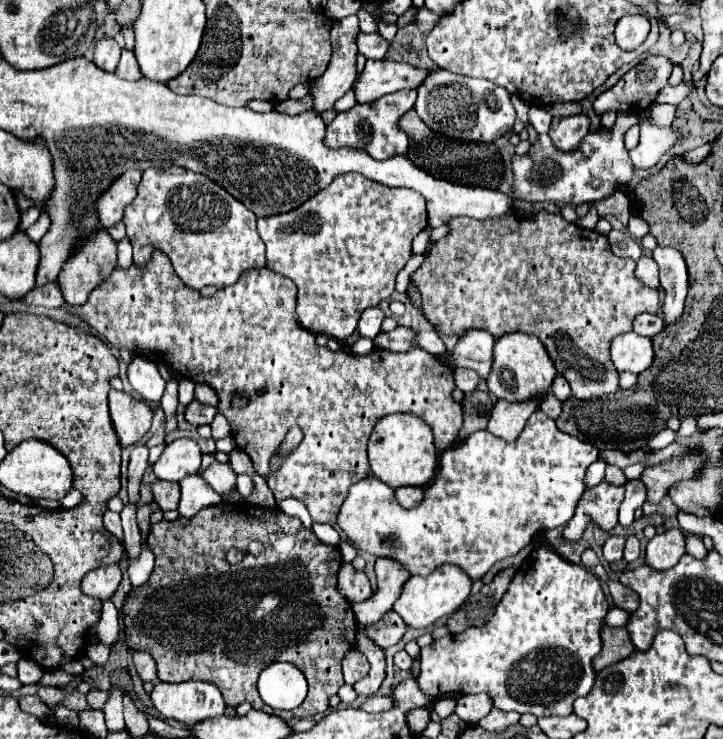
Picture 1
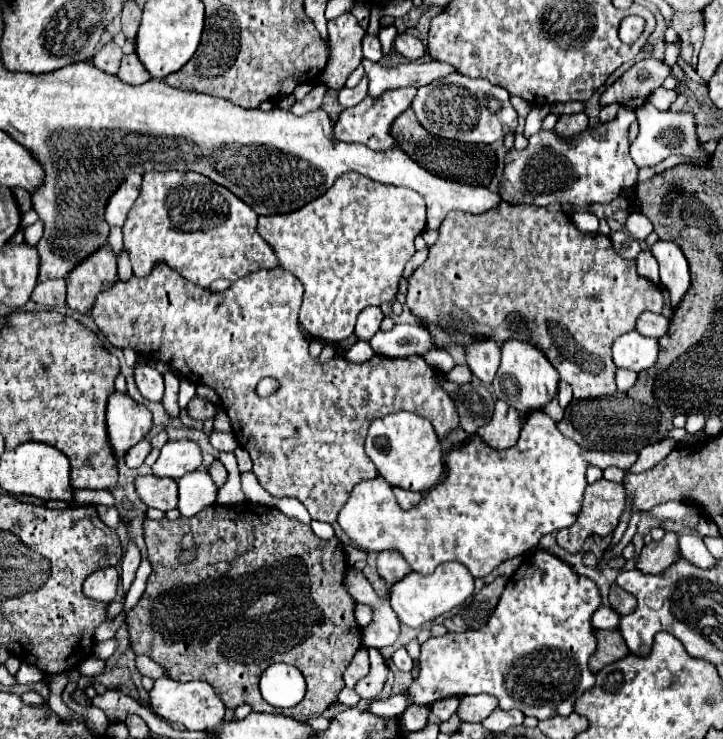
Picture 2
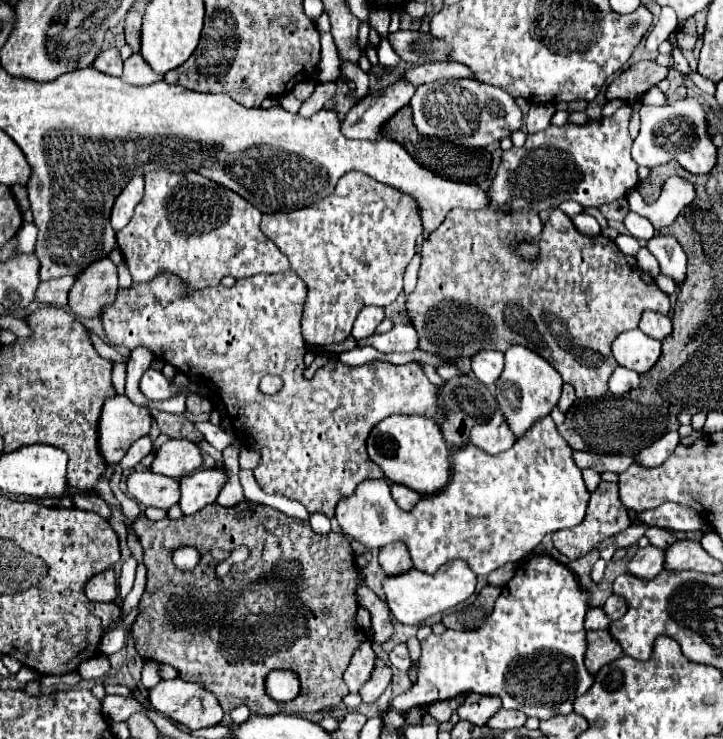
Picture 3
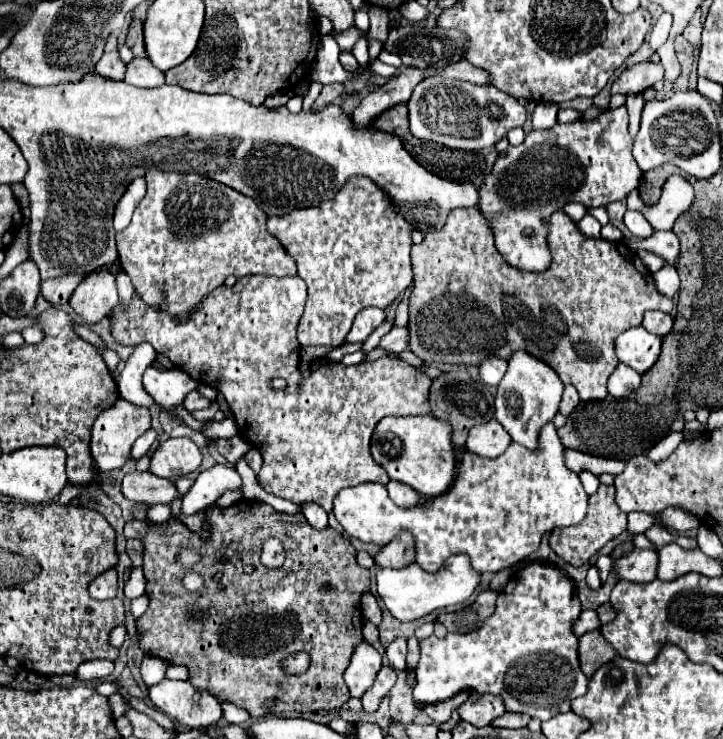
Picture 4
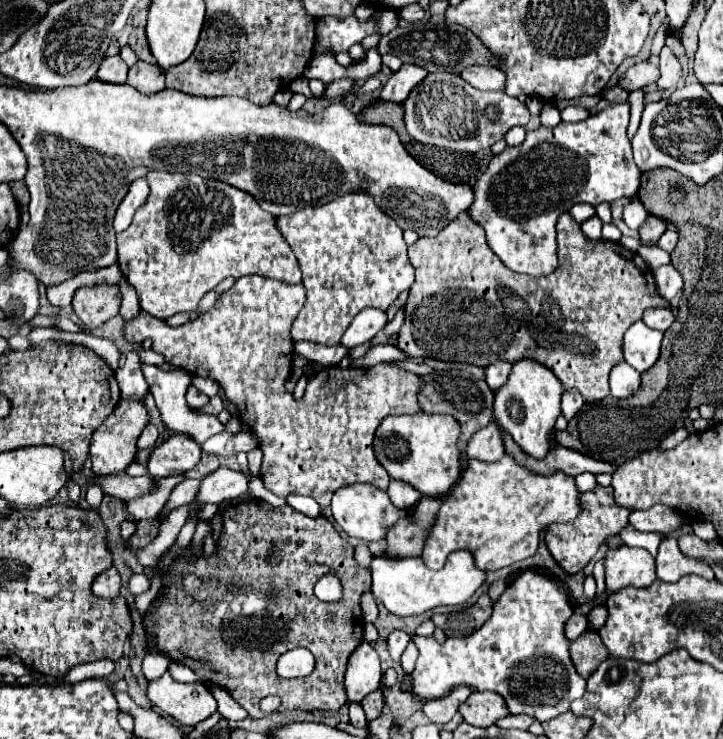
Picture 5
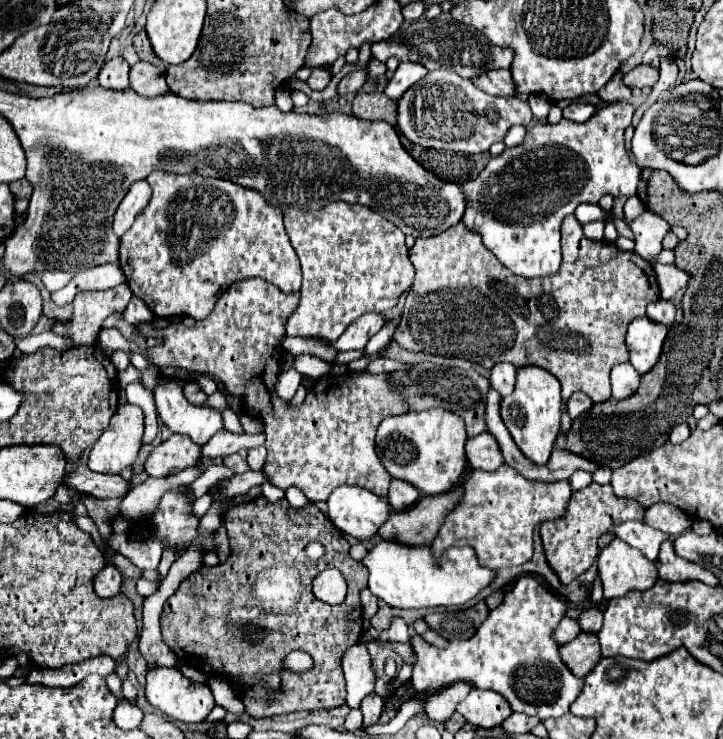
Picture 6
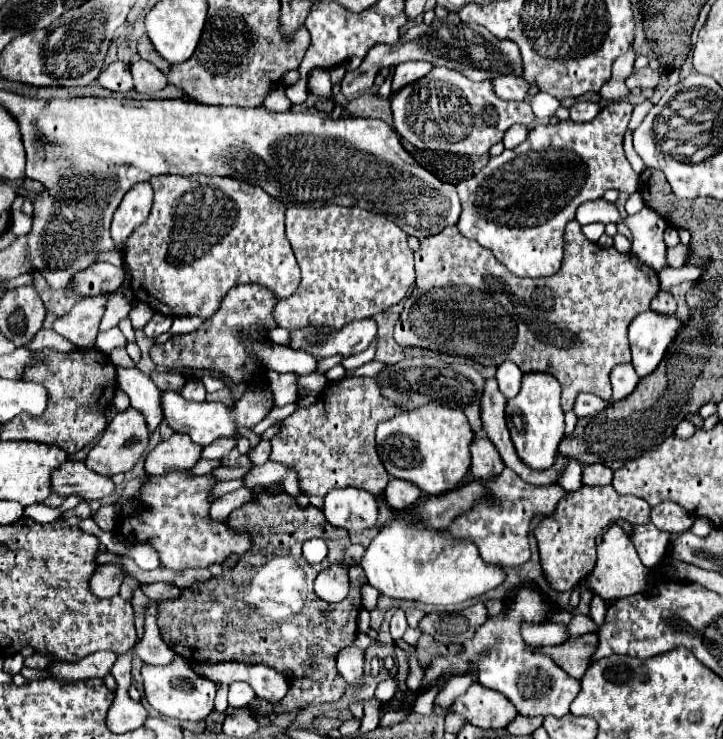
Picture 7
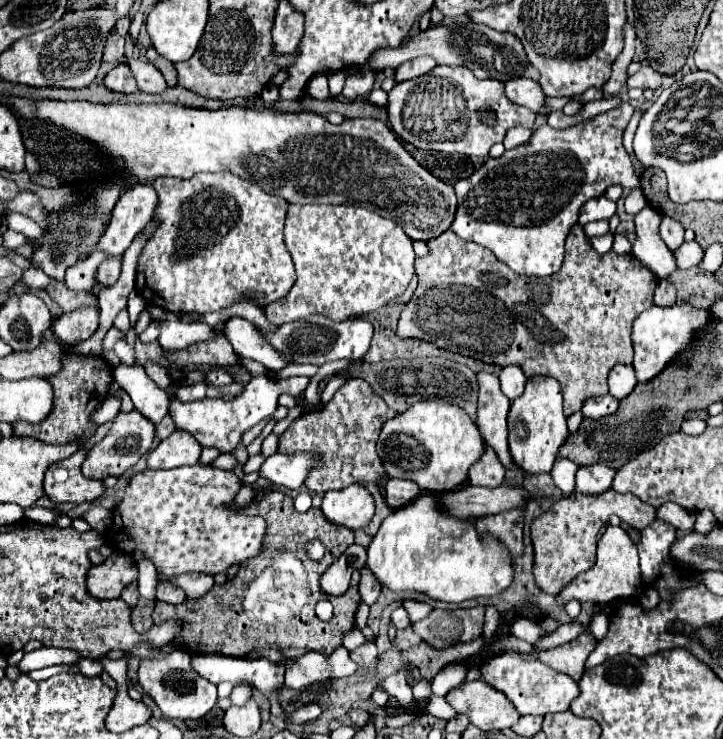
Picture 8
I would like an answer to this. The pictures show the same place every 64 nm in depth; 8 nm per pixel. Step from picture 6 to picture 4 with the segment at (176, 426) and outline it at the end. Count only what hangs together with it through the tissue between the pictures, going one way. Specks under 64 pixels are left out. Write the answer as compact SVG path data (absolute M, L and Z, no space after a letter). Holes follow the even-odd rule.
M150 366L144 372L144 390L154 398L156 404L164 408L172 408L176 404L182 404L186 394L198 386L196 380L192 380L186 372L180 368L172 370L158 370ZM226 418L222 422L208 422L204 428L204 436L208 438L232 438L236 436L236 422L234 418Z

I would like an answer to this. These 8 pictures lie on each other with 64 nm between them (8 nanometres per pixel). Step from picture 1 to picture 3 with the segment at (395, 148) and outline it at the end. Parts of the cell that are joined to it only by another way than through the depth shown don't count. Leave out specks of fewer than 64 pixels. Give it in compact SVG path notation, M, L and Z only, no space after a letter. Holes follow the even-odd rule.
M398 80L396 84L386 86L384 90L372 92L354 104L346 118L342 120L342 132L348 138L376 142L382 138L380 128L404 106L408 106L416 88L408 82Z

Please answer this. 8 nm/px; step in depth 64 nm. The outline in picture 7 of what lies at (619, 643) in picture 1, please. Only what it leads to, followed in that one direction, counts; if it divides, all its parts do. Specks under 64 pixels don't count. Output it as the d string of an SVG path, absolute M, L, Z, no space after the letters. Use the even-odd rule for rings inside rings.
M592 632L592 634L582 634L578 638L570 638L560 646L542 646L534 651L550 654L554 662L560 668L564 668L570 676L582 678L592 662L592 652L596 652L596 644L598 636L596 632Z

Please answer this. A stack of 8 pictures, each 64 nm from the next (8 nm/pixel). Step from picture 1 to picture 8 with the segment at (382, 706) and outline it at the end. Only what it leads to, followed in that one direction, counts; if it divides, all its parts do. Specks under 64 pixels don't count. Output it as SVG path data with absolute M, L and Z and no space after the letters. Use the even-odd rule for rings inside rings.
M506 650L492 656L484 666L480 666L480 674L484 682L508 696L522 716L566 712L570 708L570 702L578 696L576 680L560 672L552 672L552 668L540 664L540 660L524 660L518 650Z

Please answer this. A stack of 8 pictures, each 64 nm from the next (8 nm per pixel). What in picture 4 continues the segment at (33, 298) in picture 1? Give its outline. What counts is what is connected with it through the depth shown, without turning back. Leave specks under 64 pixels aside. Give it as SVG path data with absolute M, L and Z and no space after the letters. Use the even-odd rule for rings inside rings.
M60 276L52 280L42 280L40 294L58 308L64 308L68 304L68 298L72 296L74 288L82 282L84 276Z

